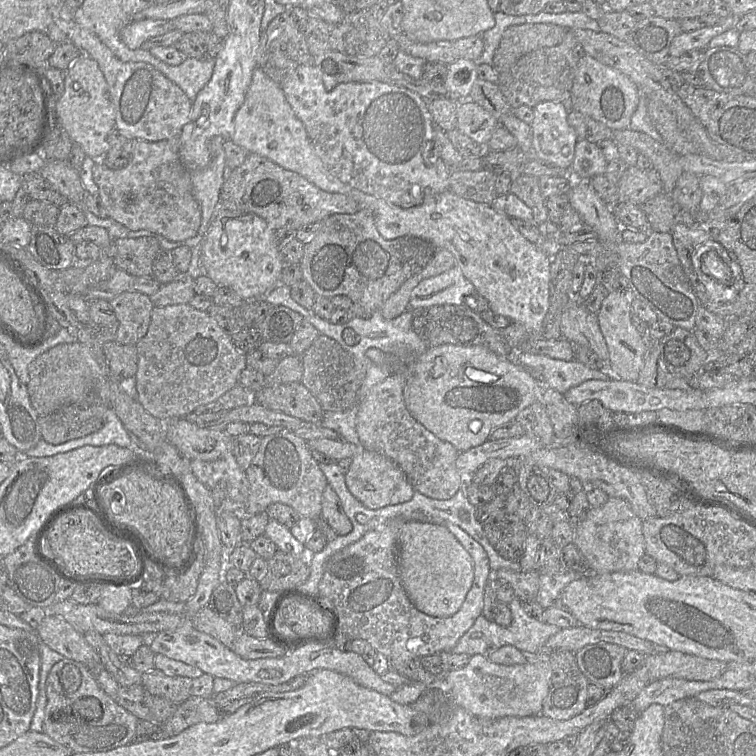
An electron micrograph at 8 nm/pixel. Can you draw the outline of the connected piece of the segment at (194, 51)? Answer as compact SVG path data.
M194 31L184 33L173 46L185 57L196 59L212 59L222 48L224 39L220 39L212 31Z

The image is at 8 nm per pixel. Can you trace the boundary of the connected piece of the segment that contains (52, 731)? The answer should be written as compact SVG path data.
M64 658L53 665L46 681L47 705L43 732L73 753L106 752L128 744L136 735L138 718L117 704L99 686L93 673L82 663Z

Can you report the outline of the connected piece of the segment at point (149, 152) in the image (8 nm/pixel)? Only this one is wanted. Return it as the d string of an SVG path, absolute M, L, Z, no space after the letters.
M179 137L157 142L133 140L132 156L124 168L112 170L97 161L93 179L109 218L129 230L148 230L170 241L185 241L197 235L201 209L193 196L191 173L180 159L179 148Z

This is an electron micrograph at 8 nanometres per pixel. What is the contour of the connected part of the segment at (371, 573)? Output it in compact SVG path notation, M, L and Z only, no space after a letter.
M393 518L382 526L367 532L357 542L352 543L336 553L326 562L323 576L318 584L319 593L314 593L325 606L338 613L340 630L352 639L363 639L388 660L411 660L451 652L458 640L471 628L475 620L483 611L484 588L491 575L489 558L483 546L473 539L467 532L450 522L444 522L448 530L457 538L474 562L474 580L464 603L458 612L449 617L432 617L416 609L409 600L399 575L397 564L398 535L406 521Z

